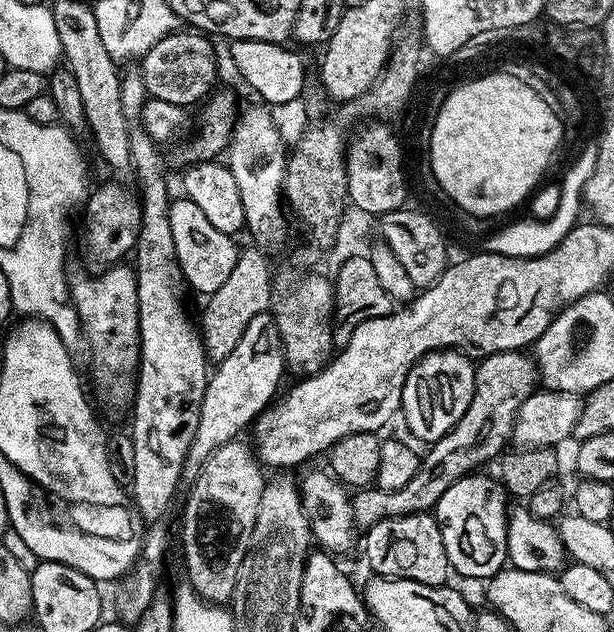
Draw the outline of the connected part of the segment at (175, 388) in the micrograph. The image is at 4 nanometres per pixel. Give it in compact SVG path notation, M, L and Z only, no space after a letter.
M128 67L123 70L120 78L120 86L122 87L122 111L128 120L128 138L130 139L130 163L134 174L134 181L140 184L140 197L138 196L138 204L140 207L140 234L136 240L136 248L134 250L134 268L136 270L136 286L138 287L138 327L140 328L140 368L136 371L136 396L130 406L130 414L132 413L132 429L130 428L130 436L134 443L134 479L130 486L130 496L132 504L135 505L140 516L145 522L156 523L161 520L160 516L164 513L164 508L172 499L172 495L176 491L176 484L182 481L184 474L184 460L188 457L190 443L194 441L194 431L198 431L198 415L202 415L202 399L206 395L206 387L210 376L210 365L206 360L204 346L201 345L201 336L198 334L197 328L194 326L194 321L188 318L188 313L184 310L184 305L180 302L180 285L182 289L182 278L180 276L180 264L174 255L174 237L170 235L170 217L168 215L168 207L170 204L170 196L168 197L168 181L164 178L164 159L159 154L161 146L154 139L150 139L150 135L146 135L144 126L136 123L139 122L140 112L145 101L148 100L148 92L146 91L146 83L142 79L139 68Z

